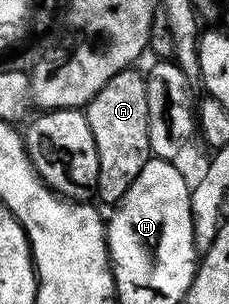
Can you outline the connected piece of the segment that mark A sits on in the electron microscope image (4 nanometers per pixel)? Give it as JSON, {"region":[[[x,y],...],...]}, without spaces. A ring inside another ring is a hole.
{"region":[[[126,69],[115,73],[99,93],[84,108],[91,134],[98,150],[98,181],[96,198],[108,205],[120,203],[131,189],[131,181],[139,177],[139,169],[151,157],[149,149],[149,122],[147,121],[147,85],[145,75],[137,69]]]}

